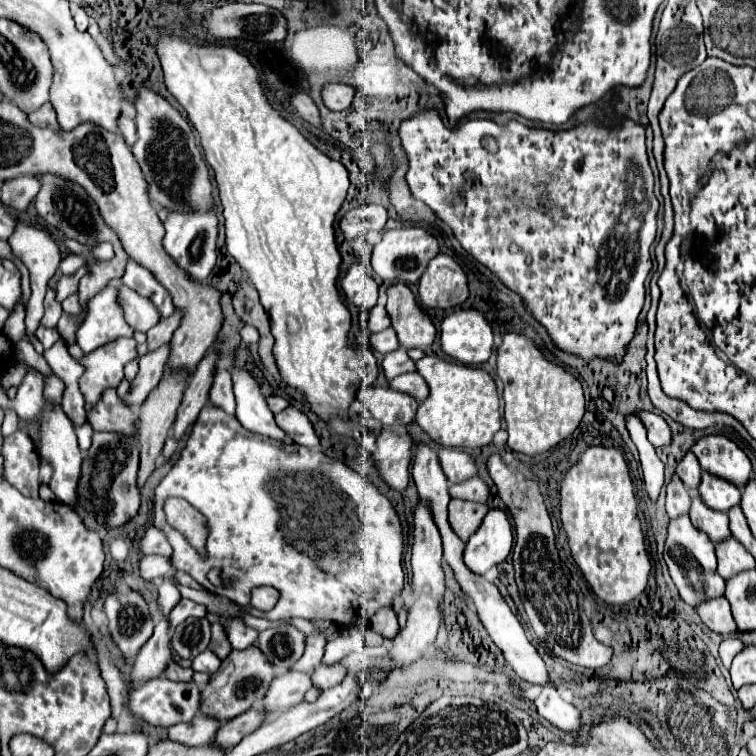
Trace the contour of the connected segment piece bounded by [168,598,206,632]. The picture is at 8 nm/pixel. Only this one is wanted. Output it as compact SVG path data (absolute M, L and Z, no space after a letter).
M182 598L180 604L178 604L178 606L170 612L170 616L168 616L170 632L172 632L178 624L182 624L186 618L190 618L190 616L194 616L194 618L204 618L204 616L206 616L206 606L196 604L196 602L188 600L188 598Z

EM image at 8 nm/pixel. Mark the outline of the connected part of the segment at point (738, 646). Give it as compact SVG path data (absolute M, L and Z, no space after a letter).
M732 636L724 638L724 642L720 644L720 658L722 658L722 662L724 662L726 668L730 668L734 656L736 656L742 648L744 648L744 644L742 644L738 638L732 638Z

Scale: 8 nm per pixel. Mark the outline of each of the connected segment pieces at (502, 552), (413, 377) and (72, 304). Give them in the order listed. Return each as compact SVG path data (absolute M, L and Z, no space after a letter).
M490 510L480 528L468 538L464 548L464 564L476 572L486 574L492 566L506 560L512 550L512 526L504 510Z
M406 372L406 374L400 374L392 380L388 380L388 386L392 390L398 390L398 392L406 392L410 396L414 396L418 402L422 402L426 396L428 396L428 386L424 384L422 376L416 374L416 372Z
M72 294L72 296L68 296L64 302L62 302L62 310L66 312L66 314L70 314L70 316L84 316L84 312L82 312L82 308L80 308L80 302L78 302L78 294Z

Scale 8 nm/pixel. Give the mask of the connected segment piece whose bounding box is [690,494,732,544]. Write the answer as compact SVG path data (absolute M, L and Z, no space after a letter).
M694 494L692 498L692 510L690 510L690 520L692 524L708 534L708 538L718 544L720 540L726 540L730 534L730 528L728 528L728 514L724 512L714 512L710 508L704 508L704 502L700 500L700 496Z

